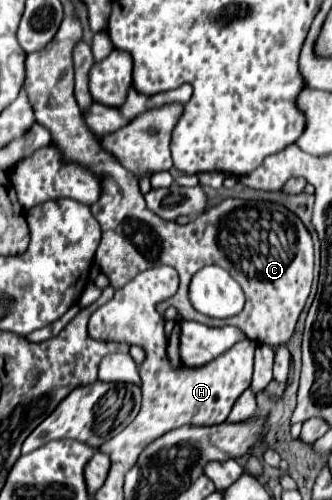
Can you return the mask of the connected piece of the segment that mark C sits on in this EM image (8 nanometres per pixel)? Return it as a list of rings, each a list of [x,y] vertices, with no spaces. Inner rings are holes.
[[[63,19],[57,35],[47,43],[47,47],[27,55],[23,87],[27,91],[27,97],[33,107],[37,123],[49,127],[53,143],[61,149],[63,157],[67,161],[87,165],[89,169],[93,169],[101,177],[101,185],[103,185],[101,199],[95,205],[91,205],[91,213],[95,215],[95,219],[99,221],[101,231],[103,231],[103,239],[99,243],[97,257],[95,257],[95,263],[101,267],[101,273],[109,279],[113,289],[121,289],[123,285],[127,285],[127,281],[131,281],[141,271],[157,267],[157,265],[169,265],[169,267],[177,269],[181,283],[179,283],[179,291],[171,299],[167,299],[157,306],[161,315],[169,307],[175,307],[181,319],[197,321],[207,327],[233,325],[233,327],[241,329],[245,333],[245,337],[255,341],[257,345],[259,343],[271,345],[271,347],[285,345],[293,335],[297,317],[305,305],[305,299],[309,297],[311,281],[313,281],[313,241],[311,241],[311,235],[309,235],[307,227],[303,225],[303,221],[279,203],[245,201],[245,199],[225,199],[219,205],[209,207],[205,213],[201,213],[199,217],[195,217],[187,225],[179,225],[175,221],[163,221],[161,217],[151,213],[145,207],[145,199],[139,193],[139,183],[135,181],[135,177],[131,177],[113,157],[109,157],[101,151],[99,139],[87,129],[83,117],[81,117],[81,109],[73,97],[73,61],[71,61],[73,45],[79,39],[81,39],[79,21],[77,19]],[[205,265],[217,265],[217,267],[225,269],[231,277],[235,277],[235,281],[239,281],[241,289],[245,291],[245,299],[247,299],[245,309],[239,315],[235,315],[227,321],[215,321],[215,319],[203,317],[201,313],[195,313],[195,309],[191,309],[191,303],[187,301],[187,285],[189,285],[191,277]]]

